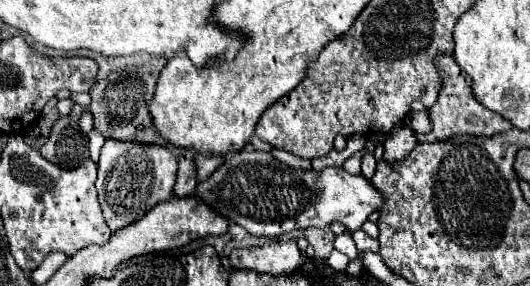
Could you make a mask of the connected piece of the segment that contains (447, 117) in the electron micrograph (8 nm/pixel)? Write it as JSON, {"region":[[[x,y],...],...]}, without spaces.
{"region":[[[441,53],[435,57],[435,67],[441,75],[441,93],[437,103],[429,109],[431,111],[431,119],[433,119],[433,129],[427,135],[417,135],[421,143],[429,141],[445,141],[449,137],[455,135],[497,135],[503,131],[509,131],[511,125],[501,119],[501,115],[495,115],[493,111],[489,111],[487,107],[481,107],[481,103],[477,103],[473,89],[471,89],[471,79],[461,71],[461,67],[455,63],[451,53]]]}

